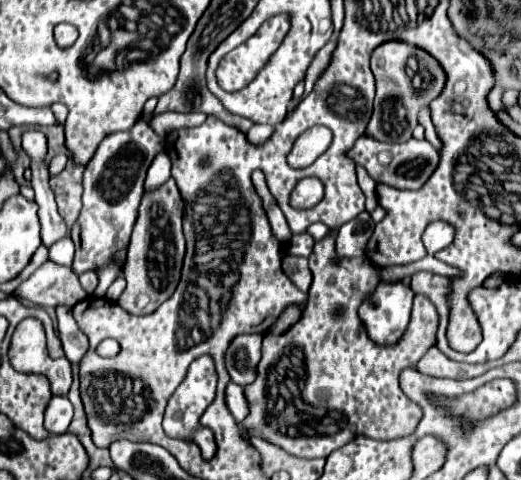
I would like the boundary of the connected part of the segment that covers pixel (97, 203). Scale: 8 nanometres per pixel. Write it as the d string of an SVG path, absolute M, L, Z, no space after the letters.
M140 117L133 128L109 134L85 166L83 208L71 228L71 238L75 242L73 272L79 276L91 268L99 268L99 284L93 292L97 298L105 298L109 284L121 276L121 268L109 264L109 260L115 250L129 244L131 230L137 220L139 200L143 196L143 182L149 164L159 150L163 150L163 138L145 126L145 120Z

